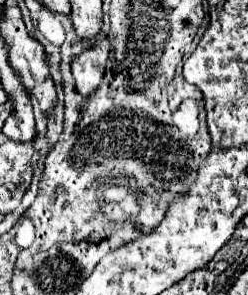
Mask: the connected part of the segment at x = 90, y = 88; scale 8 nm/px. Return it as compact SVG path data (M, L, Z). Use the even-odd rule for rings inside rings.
M107 39L97 41L89 51L75 57L71 71L73 71L73 79L75 79L75 87L77 87L79 95L89 97L91 93L97 91L97 87L101 85L103 75L105 75L107 59L109 59L109 41Z

